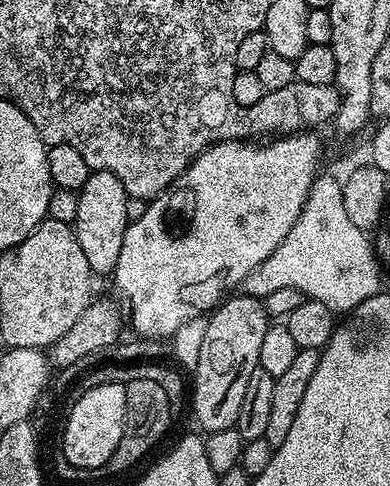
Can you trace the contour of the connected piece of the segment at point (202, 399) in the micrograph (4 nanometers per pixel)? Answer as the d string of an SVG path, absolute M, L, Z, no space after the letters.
M234 293L219 303L205 322L200 359L193 365L192 372L194 415L203 427L201 430L209 433L237 424L240 405L244 401L244 389L248 389L248 377L252 377L258 368L260 344L264 342L264 333L268 333L272 320L266 314L266 304L261 298Z

